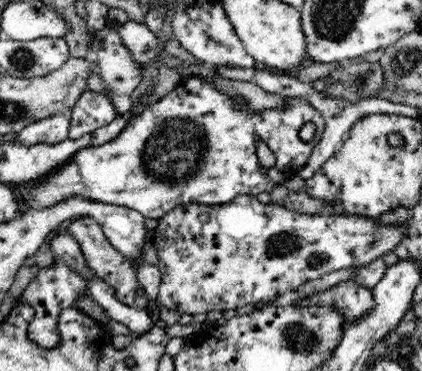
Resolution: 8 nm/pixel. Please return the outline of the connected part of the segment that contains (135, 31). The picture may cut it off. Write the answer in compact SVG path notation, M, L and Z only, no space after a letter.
M129 19L117 27L117 32L138 63L148 65L158 56L159 38L145 24Z

